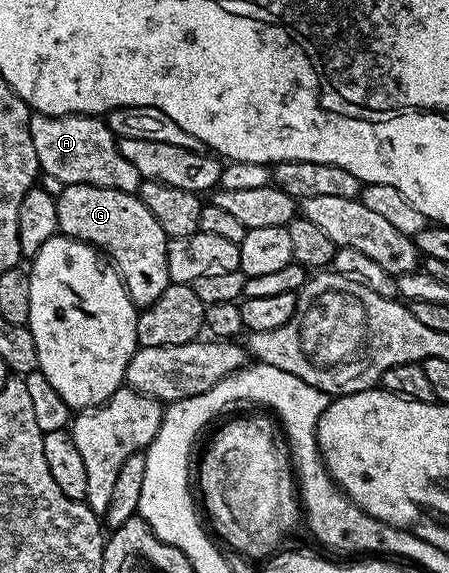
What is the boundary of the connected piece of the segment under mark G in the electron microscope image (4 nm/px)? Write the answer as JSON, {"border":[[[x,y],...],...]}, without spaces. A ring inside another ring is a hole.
{"border":[[[75,184],[65,186],[62,194],[56,195],[57,199],[57,228],[66,238],[73,238],[76,242],[86,242],[88,246],[95,246],[102,254],[108,256],[121,280],[125,284],[125,291],[134,307],[144,308],[149,306],[159,296],[163,296],[165,289],[170,286],[169,273],[167,272],[167,239],[163,228],[159,228],[159,220],[147,212],[137,194],[119,192],[102,186],[88,186]]]}

